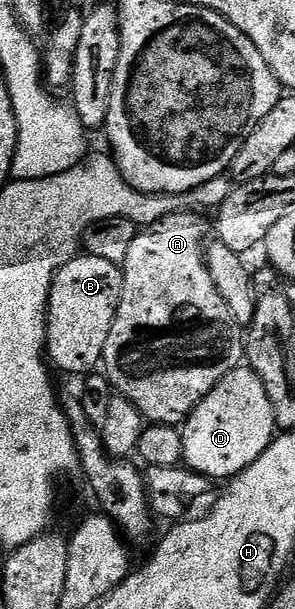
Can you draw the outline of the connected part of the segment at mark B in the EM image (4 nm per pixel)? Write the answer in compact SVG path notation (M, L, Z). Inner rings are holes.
M87 252L71 258L64 267L56 271L52 278L52 287L48 297L48 344L47 357L51 365L68 374L84 374L101 365L106 348L106 336L110 336L110 328L114 324L114 316L118 312L118 304L122 296L124 271L110 260L102 260Z

